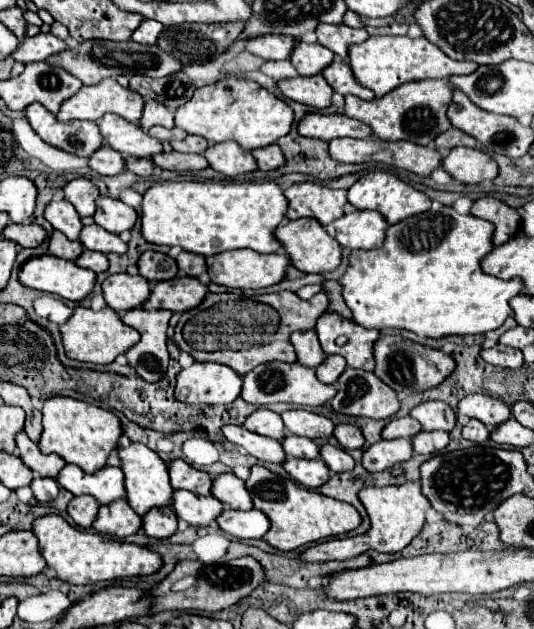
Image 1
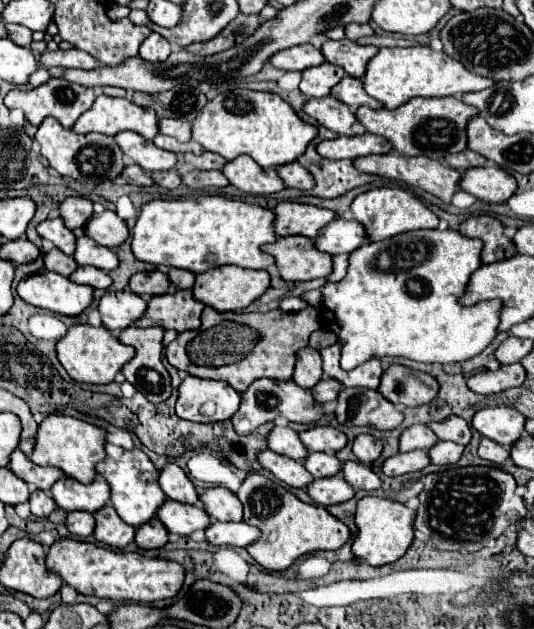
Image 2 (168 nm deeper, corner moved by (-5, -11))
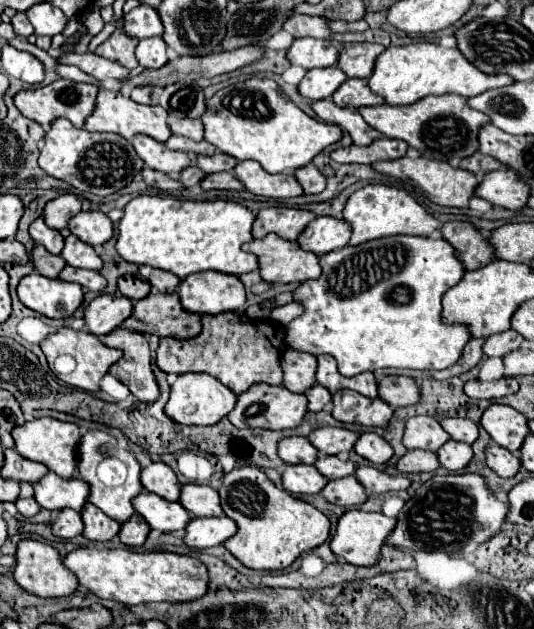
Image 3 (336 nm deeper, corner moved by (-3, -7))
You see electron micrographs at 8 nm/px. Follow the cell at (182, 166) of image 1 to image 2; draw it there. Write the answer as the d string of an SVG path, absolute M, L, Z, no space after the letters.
M192 171L182 175L184 185L190 189L202 189L202 187L226 187L230 185L222 171Z

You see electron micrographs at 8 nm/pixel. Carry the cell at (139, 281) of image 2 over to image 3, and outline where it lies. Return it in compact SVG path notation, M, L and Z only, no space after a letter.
M126 273L126 275L122 275L122 277L118 279L118 289L120 289L122 295L128 295L128 297L134 299L134 301L144 299L144 297L152 291L152 289L148 287L148 281L144 281L144 279L136 277L136 275L130 275L130 273Z

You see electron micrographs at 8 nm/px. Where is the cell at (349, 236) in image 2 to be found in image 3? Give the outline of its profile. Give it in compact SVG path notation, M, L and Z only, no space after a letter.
M316 217L306 225L298 237L298 245L316 255L336 251L348 245L352 227L346 219L336 217Z

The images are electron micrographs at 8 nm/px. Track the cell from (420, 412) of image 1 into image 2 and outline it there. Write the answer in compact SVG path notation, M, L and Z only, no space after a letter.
M450 417L438 423L428 423L428 427L436 433L438 439L446 439L446 441L454 441L460 445L468 445L472 439L472 429L470 425L462 419L462 417Z

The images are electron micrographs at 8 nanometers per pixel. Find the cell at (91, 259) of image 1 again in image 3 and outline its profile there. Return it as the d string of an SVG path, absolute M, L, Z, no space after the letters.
M64 267L64 271L60 273L60 279L64 281L72 281L72 283L80 283L84 289L88 291L96 291L102 293L106 287L106 279L98 273L98 271L90 271L90 269L74 269L74 267Z

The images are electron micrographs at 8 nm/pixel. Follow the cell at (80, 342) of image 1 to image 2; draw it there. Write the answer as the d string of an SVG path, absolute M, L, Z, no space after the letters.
M82 323L82 325L72 325L68 333L56 343L56 355L66 373L74 381L90 385L106 385L112 383L114 375L124 367L124 363L132 359L134 349L118 343L118 339L112 337L110 331L104 331L104 327L90 327Z

